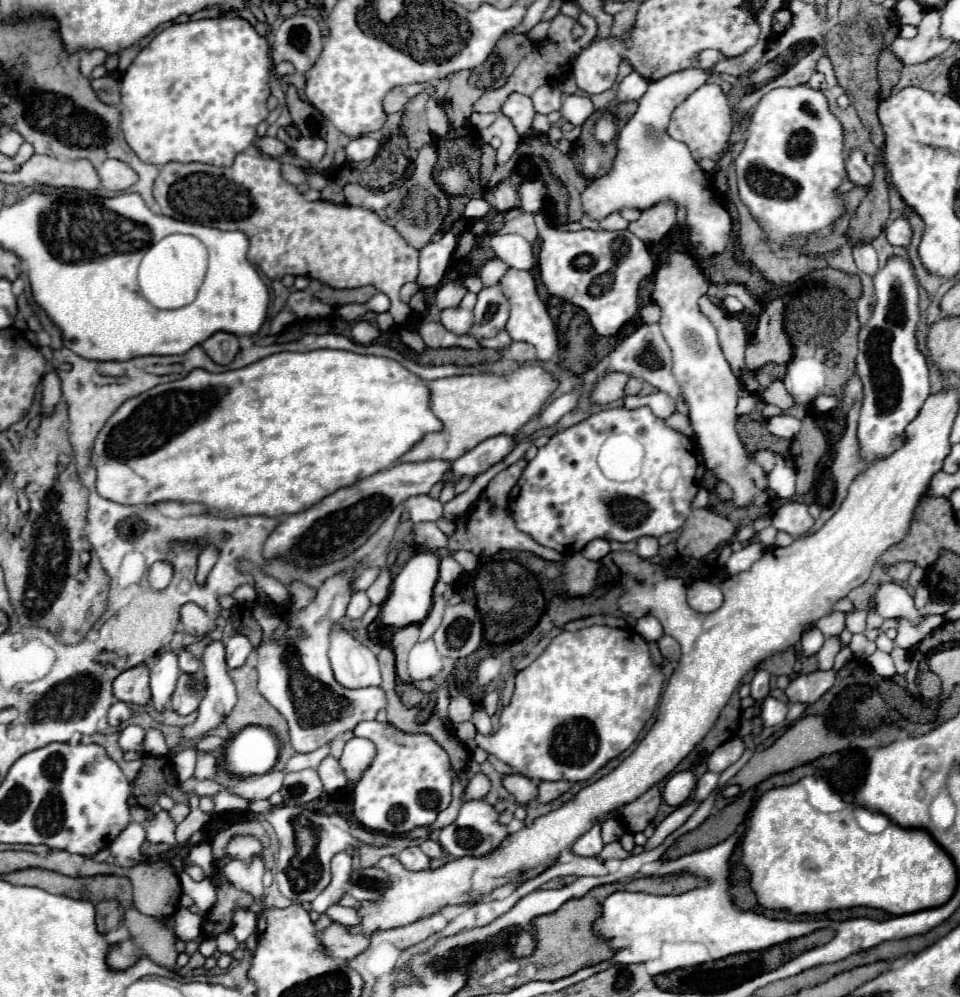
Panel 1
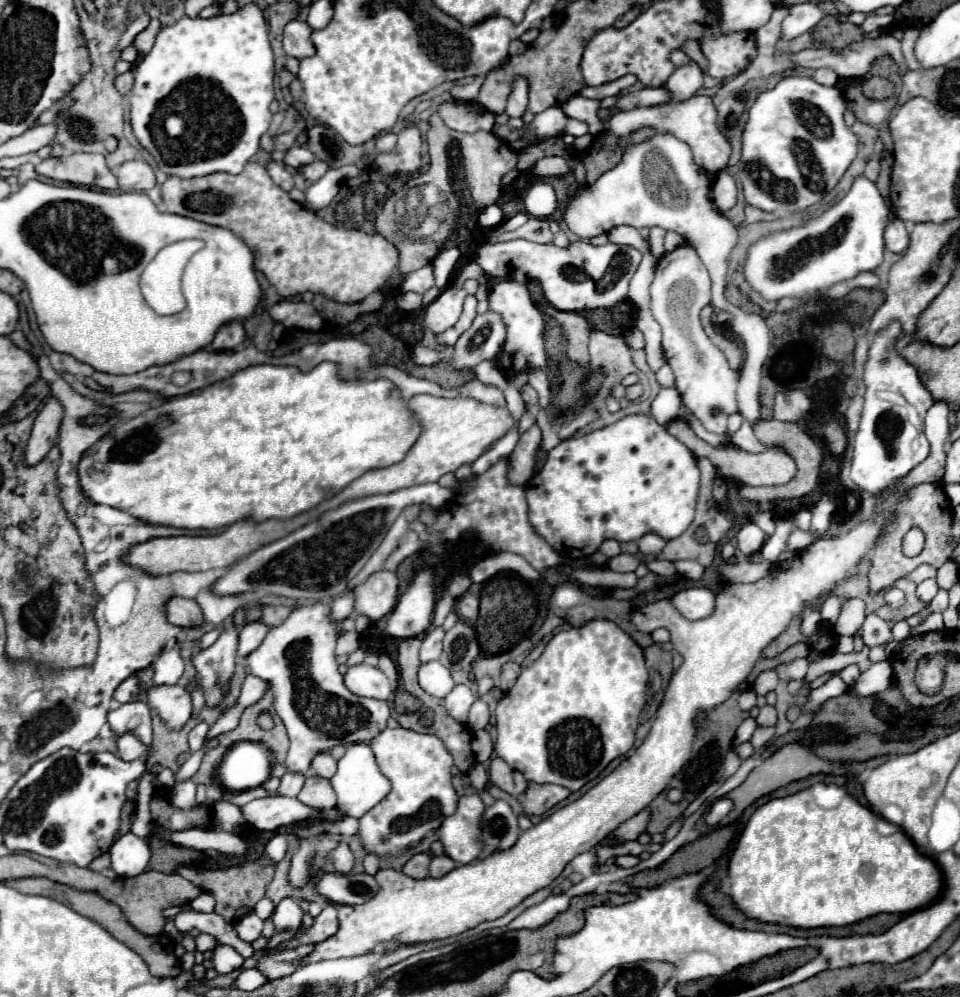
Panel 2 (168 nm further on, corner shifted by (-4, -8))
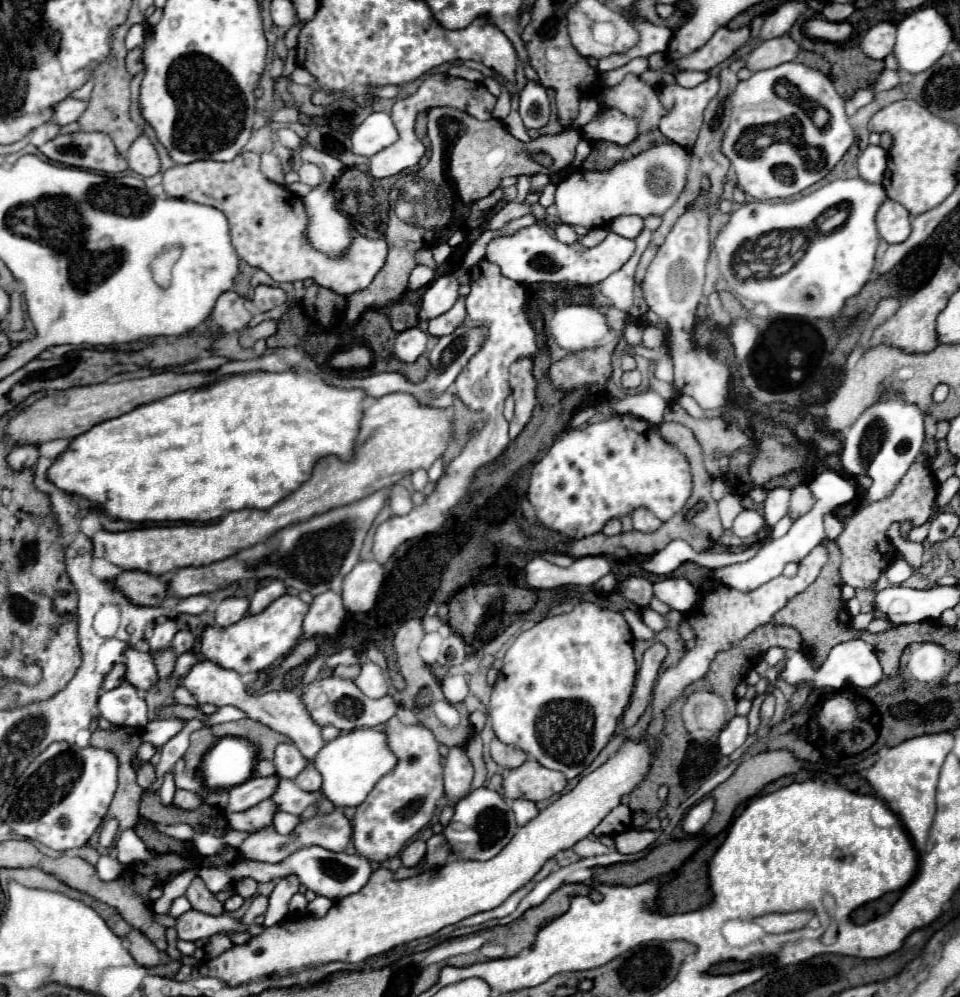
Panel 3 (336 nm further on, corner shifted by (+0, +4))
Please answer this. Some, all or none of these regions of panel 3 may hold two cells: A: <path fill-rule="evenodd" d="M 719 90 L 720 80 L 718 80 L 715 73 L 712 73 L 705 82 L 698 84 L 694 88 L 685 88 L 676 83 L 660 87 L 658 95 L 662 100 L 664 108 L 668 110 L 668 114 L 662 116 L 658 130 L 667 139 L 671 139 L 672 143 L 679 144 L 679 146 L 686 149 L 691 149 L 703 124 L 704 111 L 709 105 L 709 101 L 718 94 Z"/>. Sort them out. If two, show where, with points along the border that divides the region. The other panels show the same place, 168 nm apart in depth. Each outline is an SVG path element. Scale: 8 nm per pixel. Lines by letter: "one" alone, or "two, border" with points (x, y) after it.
A: one

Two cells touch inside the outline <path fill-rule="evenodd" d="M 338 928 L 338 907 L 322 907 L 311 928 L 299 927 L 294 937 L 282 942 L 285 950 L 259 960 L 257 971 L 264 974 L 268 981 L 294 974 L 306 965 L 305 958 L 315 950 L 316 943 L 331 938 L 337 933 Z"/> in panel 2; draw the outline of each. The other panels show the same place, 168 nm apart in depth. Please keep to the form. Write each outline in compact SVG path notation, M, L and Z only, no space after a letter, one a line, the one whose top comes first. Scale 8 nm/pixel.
M327 905L322 907L322 911L314 918L311 928L299 927L298 933L290 940L282 942L282 947L286 949L297 948L304 943L319 943L337 933L339 928L338 907Z
M304 943L293 949L285 949L277 954L272 954L266 958L261 958L257 971L264 974L268 981L283 978L294 974L303 968L305 958L316 948L316 943Z

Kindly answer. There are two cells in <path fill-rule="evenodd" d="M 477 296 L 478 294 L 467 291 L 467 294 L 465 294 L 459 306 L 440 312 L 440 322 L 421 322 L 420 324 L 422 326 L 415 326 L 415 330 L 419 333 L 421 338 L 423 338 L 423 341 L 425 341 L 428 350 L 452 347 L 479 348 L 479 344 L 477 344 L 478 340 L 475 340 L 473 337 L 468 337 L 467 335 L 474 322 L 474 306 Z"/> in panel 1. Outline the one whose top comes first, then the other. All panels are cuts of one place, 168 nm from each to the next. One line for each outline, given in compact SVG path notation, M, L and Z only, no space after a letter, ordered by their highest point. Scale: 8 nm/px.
M467 291L459 306L440 312L440 324L452 334L468 334L474 322L474 306L477 296L478 294Z
M421 322L422 326L415 326L428 350L447 349L452 347L479 348L478 340L468 335L452 334L446 330L440 322Z

